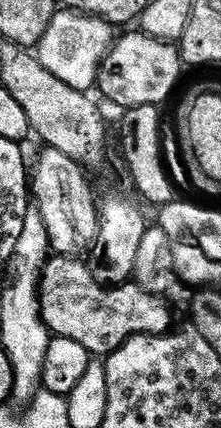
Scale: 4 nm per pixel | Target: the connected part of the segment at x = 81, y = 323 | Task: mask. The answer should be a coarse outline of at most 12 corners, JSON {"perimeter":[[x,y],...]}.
{"perimeter":[[78,258],[54,272],[48,324],[92,354],[171,331],[163,297],[103,282]]}

